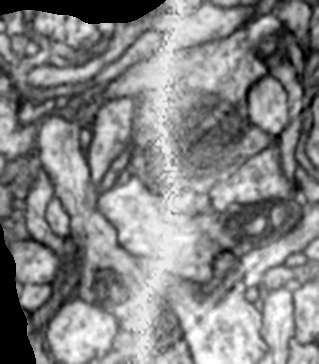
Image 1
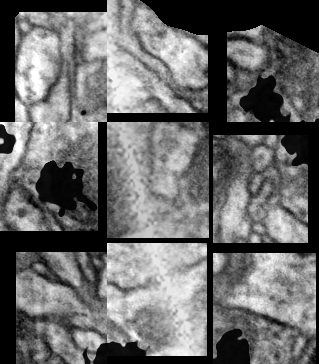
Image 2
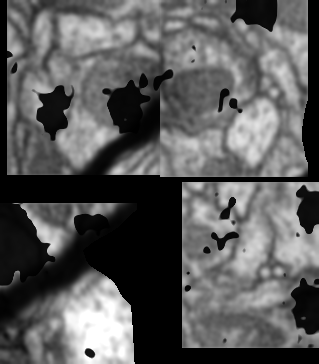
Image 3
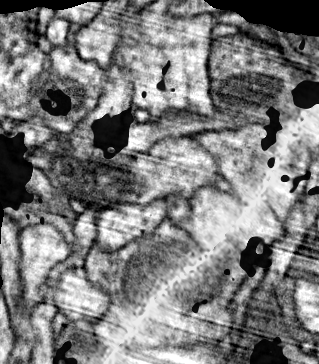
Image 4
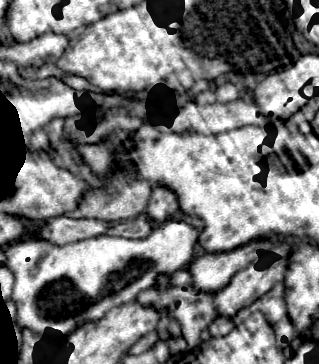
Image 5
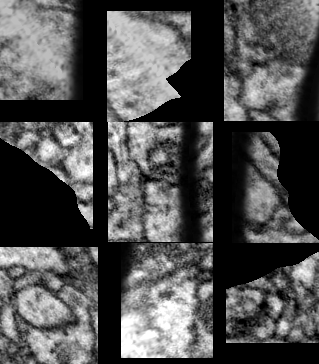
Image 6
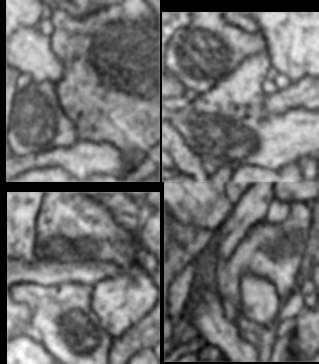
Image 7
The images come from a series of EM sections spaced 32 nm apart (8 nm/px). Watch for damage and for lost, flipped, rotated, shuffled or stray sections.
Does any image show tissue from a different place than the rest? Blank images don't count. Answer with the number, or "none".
5

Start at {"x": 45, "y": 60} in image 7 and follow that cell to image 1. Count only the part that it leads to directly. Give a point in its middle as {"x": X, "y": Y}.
{"x": 267, "y": 108}

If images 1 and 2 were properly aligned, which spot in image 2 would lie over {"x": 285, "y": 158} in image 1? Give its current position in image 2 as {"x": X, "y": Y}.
{"x": 174, "y": 106}

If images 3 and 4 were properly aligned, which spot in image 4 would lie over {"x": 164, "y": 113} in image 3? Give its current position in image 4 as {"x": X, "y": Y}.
{"x": 213, "y": 119}

